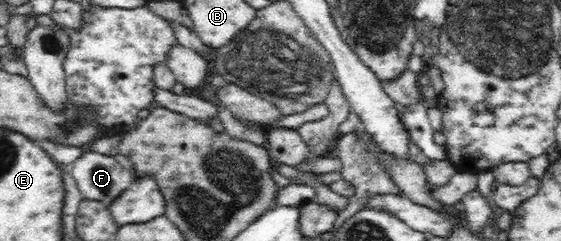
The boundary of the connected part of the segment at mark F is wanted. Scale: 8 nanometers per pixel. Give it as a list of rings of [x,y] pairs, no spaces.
[[[85,151],[67,167],[84,198],[101,200],[110,205],[135,180],[111,156]]]

